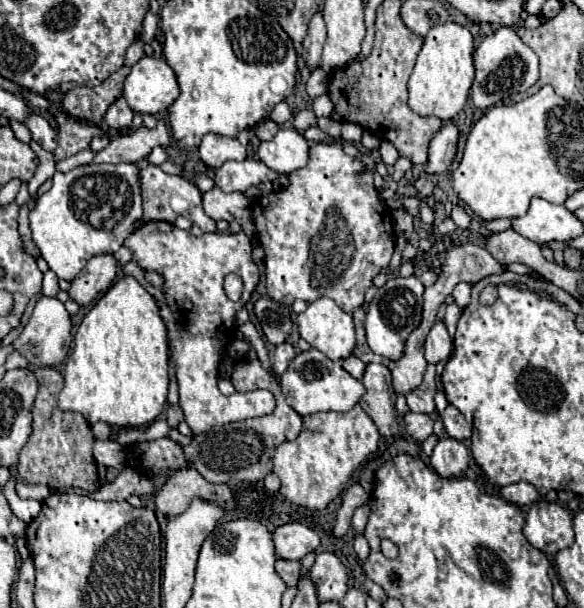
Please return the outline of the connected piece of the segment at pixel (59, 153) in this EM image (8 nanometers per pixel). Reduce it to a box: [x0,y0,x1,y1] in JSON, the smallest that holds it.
[53,113,117,161]

